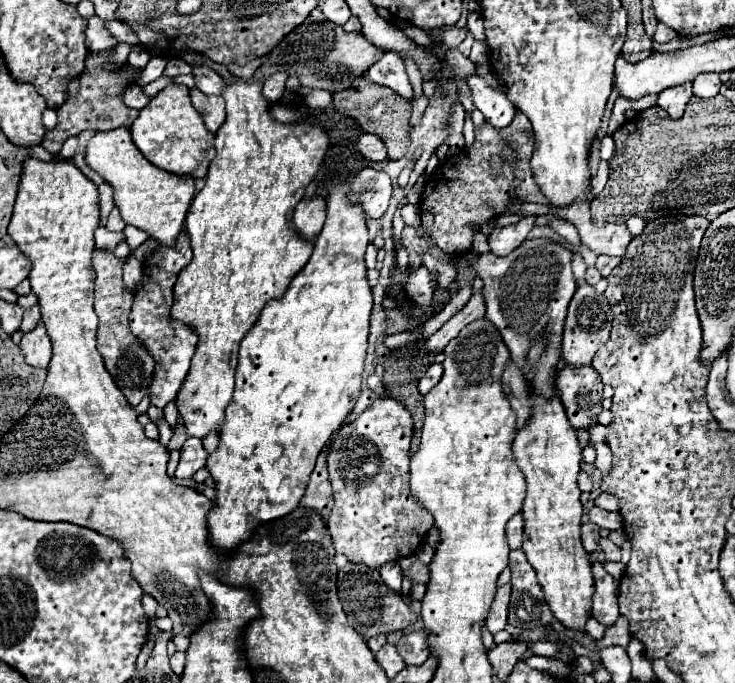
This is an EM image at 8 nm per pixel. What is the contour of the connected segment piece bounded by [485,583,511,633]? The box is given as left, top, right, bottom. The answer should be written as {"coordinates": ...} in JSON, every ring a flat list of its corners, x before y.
{"coordinates":[[503,585,497,589,497,595,493,599,493,605,489,609,489,615,487,615,487,629,491,633,497,633,501,629,505,629,507,625,507,607,509,607,509,593,511,593,511,585]]}

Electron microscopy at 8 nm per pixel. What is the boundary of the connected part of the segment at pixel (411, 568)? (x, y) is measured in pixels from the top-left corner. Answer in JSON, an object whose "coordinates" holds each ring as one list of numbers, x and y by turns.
{"coordinates":[[411,555,407,559,399,561,403,575,411,581,411,583,427,583,429,581,429,569,425,563,421,563,417,559,417,555]]}

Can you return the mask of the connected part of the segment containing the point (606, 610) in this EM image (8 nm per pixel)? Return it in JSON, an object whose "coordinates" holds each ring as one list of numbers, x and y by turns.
{"coordinates":[[593,561,591,569,595,577,595,595,593,595,591,615,603,625,611,625,619,617,619,609,617,609,619,583,603,569,603,563]]}

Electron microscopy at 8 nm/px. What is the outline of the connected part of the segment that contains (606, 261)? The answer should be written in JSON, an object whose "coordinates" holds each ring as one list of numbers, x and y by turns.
{"coordinates":[[599,257,597,263,595,263,595,267,599,269,599,273,601,273,603,277,609,277,609,273,611,273,619,263,621,263,621,259,617,259,617,257]]}

